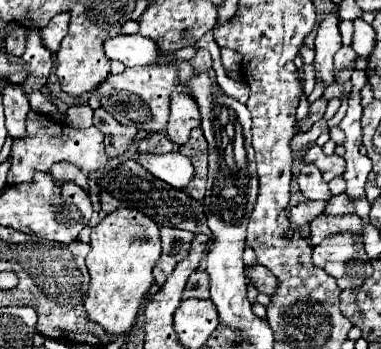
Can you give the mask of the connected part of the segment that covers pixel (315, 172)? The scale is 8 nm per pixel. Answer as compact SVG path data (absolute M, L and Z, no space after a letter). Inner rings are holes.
M309 163L301 169L299 177L299 187L301 187L301 193L305 195L306 200L328 200L331 197L331 193L328 188L328 184L323 181L323 175L321 171L317 169L317 165Z

